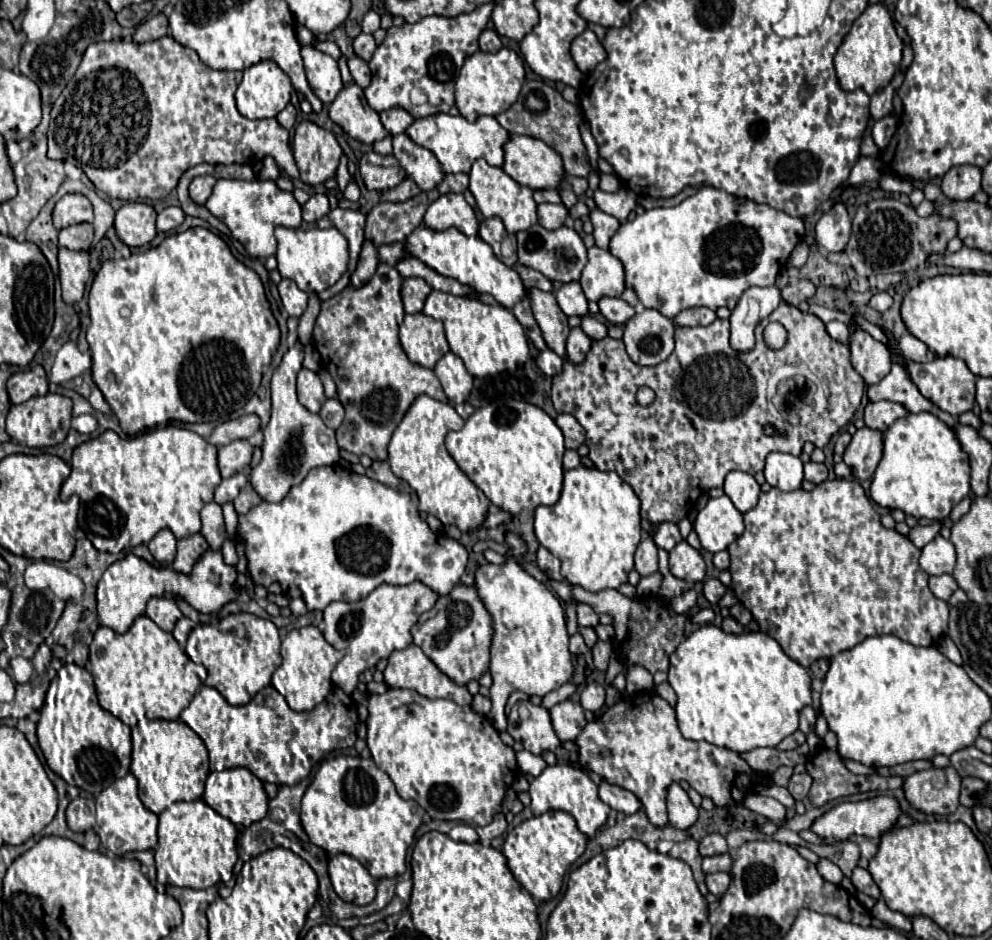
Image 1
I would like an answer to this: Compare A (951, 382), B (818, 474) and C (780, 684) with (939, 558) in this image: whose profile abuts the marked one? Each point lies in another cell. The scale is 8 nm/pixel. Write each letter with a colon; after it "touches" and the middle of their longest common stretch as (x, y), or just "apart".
A: apart
B: apart
C: apart

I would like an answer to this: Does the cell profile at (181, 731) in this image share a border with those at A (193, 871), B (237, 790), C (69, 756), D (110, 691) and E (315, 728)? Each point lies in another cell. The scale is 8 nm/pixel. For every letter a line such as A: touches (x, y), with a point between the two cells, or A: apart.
A: touches (185, 800)
B: touches (205, 784)
C: touches (132, 749)
D: touches (160, 718)
E: touches (200, 738)

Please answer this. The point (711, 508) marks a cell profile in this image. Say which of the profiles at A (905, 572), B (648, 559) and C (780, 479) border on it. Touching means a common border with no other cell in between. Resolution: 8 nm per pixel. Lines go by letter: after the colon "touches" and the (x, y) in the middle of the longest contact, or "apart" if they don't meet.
A: touches (741, 534)
B: apart
C: apart

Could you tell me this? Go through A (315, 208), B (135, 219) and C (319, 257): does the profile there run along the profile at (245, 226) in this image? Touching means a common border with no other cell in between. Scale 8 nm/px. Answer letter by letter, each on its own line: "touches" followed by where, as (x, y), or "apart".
A: touches (301, 214)
B: apart
C: touches (275, 236)

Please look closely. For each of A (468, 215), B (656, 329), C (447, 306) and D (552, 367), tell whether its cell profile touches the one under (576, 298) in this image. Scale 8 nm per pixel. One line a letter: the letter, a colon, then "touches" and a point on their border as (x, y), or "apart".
A: apart
B: apart
C: apart
D: apart

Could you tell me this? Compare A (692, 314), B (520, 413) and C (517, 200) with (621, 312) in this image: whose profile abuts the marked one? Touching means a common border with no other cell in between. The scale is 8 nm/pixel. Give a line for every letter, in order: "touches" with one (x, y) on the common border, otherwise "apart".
A: apart
B: apart
C: apart

